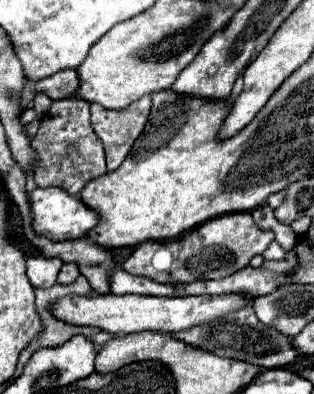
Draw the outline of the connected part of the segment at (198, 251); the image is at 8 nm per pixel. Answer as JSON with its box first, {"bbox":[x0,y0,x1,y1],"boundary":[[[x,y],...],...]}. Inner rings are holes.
{"bbox":[122,212,274,284],"boundary":[[[238,212],[238,214],[226,214],[218,216],[214,220],[208,220],[206,224],[200,224],[198,228],[164,242],[144,242],[140,244],[130,258],[122,264],[122,268],[132,276],[146,276],[150,280],[156,280],[160,284],[188,284],[194,280],[208,280],[208,278],[226,278],[240,268],[248,266],[250,258],[256,254],[262,254],[266,246],[274,240],[272,232],[264,232],[256,228],[250,212]],[[166,248],[172,252],[174,262],[166,272],[154,270],[152,256],[156,250]]]}

